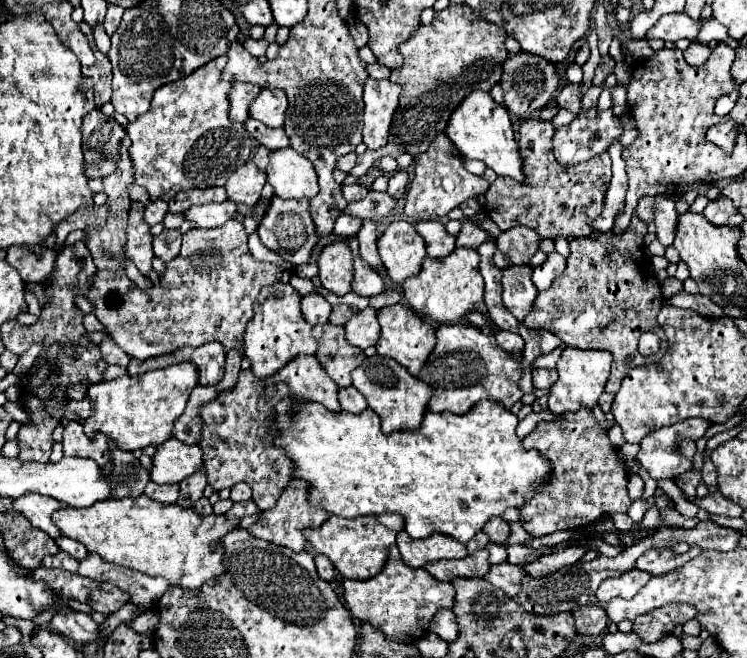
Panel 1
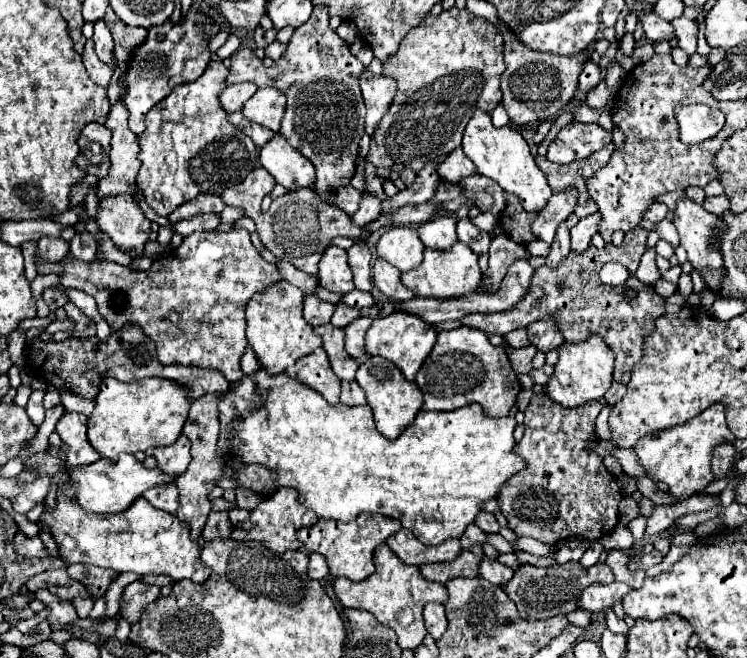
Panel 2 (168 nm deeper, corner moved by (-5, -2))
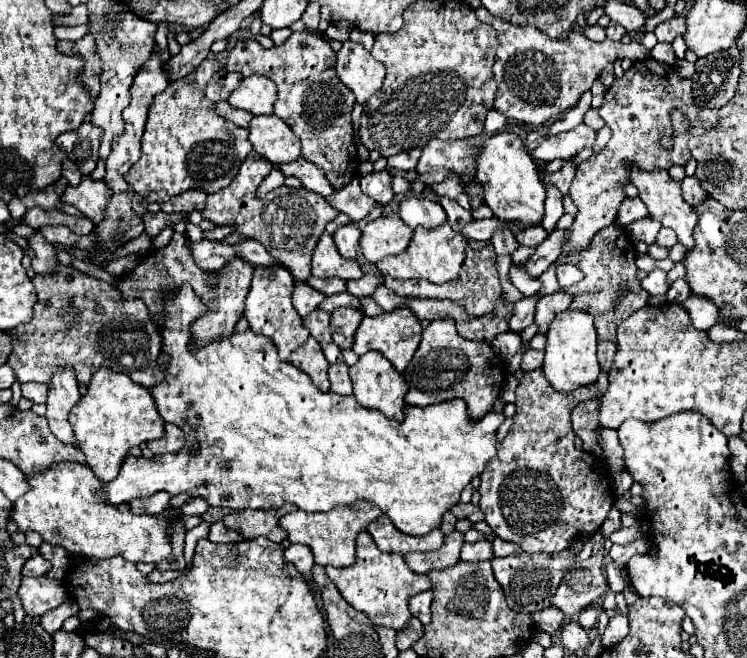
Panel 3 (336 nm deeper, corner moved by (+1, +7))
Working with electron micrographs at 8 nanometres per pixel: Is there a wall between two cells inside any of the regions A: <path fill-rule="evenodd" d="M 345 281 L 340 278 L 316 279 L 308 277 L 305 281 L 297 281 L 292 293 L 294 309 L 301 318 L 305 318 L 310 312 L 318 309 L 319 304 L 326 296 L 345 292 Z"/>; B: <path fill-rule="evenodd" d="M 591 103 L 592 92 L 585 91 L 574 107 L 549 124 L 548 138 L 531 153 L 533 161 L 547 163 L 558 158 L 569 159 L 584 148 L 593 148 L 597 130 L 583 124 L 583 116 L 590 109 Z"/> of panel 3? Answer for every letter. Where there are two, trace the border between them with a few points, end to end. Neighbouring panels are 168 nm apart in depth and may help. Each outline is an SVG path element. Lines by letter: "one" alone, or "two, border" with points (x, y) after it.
A: two, border (304, 281), (315, 289), (325, 296)
B: two, border (582, 123), (565, 131), (548, 137)

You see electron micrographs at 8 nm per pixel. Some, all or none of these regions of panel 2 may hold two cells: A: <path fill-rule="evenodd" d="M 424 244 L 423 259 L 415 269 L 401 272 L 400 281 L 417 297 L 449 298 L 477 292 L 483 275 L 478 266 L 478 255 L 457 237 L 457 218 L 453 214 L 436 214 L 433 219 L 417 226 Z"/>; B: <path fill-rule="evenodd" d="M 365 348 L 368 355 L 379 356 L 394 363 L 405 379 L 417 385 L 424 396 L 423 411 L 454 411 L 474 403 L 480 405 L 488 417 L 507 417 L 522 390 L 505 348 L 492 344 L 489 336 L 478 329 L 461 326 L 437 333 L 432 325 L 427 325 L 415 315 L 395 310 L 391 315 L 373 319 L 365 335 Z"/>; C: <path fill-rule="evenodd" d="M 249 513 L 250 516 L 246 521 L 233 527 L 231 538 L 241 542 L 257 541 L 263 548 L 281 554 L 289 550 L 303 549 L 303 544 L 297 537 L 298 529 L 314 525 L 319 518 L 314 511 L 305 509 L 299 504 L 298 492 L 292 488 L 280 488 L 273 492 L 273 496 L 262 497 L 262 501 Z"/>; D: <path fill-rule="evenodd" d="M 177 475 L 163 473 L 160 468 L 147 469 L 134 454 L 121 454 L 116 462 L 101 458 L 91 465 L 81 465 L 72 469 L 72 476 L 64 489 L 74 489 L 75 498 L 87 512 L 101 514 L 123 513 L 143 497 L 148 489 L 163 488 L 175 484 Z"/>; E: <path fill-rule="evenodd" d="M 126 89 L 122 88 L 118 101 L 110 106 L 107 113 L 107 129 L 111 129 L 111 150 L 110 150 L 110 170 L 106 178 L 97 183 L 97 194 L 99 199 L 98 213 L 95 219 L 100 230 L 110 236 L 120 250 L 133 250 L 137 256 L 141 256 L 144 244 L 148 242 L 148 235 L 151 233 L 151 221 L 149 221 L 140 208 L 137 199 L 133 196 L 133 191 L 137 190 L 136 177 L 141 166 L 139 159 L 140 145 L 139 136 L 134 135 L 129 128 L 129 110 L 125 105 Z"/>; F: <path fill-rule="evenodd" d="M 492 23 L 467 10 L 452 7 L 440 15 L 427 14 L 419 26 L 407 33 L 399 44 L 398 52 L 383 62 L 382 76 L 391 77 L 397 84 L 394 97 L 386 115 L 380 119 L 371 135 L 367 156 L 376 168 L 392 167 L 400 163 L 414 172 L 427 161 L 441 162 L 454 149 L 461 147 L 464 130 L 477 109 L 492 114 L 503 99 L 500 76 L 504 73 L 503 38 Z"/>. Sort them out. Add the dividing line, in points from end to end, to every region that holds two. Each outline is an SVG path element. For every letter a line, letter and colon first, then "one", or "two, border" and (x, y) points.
A: two, border (458, 239), (448, 248), (425, 248)
B: two, border (437, 333), (430, 352), (417, 370), (413, 380)
C: one
D: one
E: two, border (132, 194), (129, 192), (118, 192), (99, 200)
F: one

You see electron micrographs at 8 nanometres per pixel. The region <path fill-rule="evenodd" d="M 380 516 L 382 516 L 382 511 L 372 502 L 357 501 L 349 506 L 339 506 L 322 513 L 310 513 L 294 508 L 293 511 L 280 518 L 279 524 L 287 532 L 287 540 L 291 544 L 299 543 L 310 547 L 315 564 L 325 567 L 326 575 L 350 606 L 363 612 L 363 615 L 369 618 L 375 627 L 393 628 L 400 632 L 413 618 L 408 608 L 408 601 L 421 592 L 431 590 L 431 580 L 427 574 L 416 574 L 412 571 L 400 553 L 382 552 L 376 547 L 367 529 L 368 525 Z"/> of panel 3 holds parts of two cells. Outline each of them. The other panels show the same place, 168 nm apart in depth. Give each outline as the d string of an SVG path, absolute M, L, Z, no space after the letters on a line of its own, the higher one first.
M357 501L349 506L339 506L328 512L305 512L294 508L279 520L280 527L287 532L291 544L299 543L310 547L315 564L319 566L349 567L356 564L356 540L362 531L367 531L372 521L382 516L380 508L370 501Z
M367 531L358 534L356 546L356 564L342 568L326 566L326 575L336 586L342 598L355 610L363 612L375 627L402 631L413 618L408 608L410 598L431 590L429 576L412 571L400 553L380 551Z

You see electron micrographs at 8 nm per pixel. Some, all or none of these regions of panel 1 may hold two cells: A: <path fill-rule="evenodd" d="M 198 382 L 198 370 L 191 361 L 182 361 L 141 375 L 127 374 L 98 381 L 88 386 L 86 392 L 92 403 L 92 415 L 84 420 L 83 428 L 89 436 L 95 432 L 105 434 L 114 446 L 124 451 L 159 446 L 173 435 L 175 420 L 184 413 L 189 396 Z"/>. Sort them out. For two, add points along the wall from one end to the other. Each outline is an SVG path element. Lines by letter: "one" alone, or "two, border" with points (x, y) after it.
A: one

